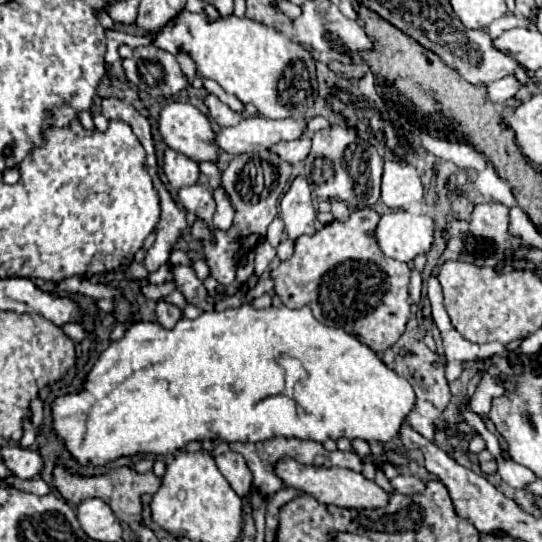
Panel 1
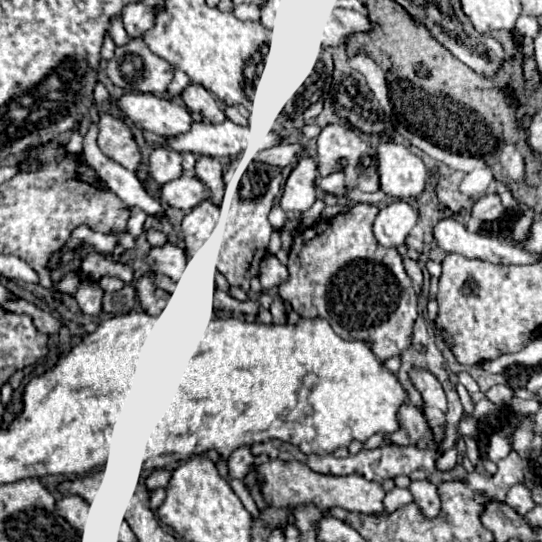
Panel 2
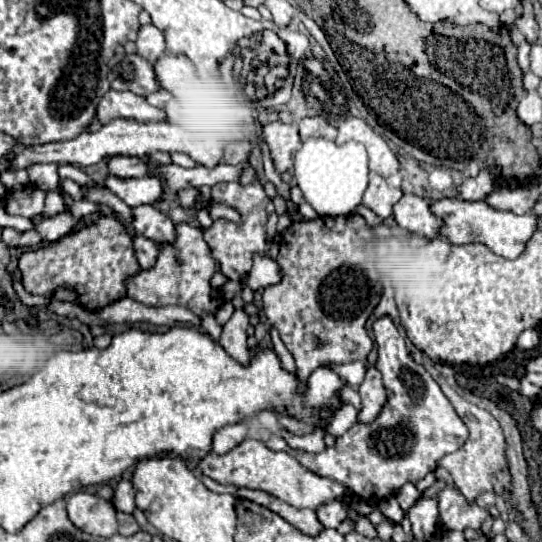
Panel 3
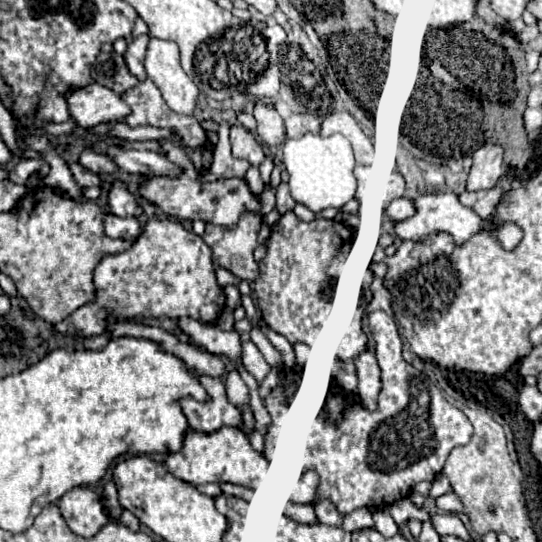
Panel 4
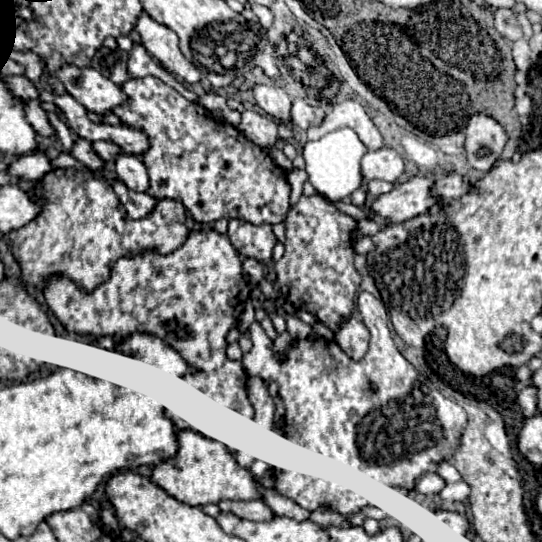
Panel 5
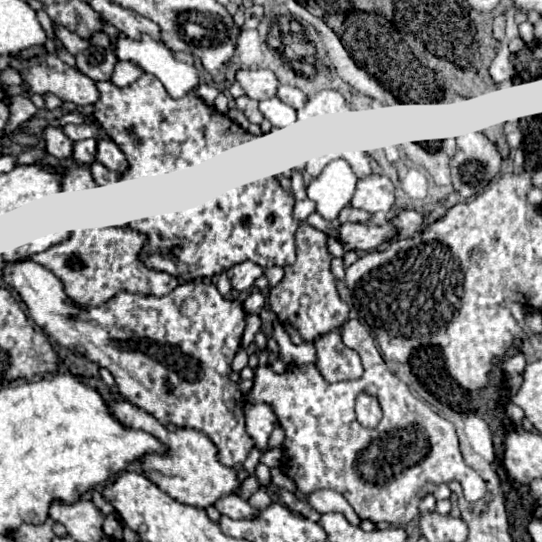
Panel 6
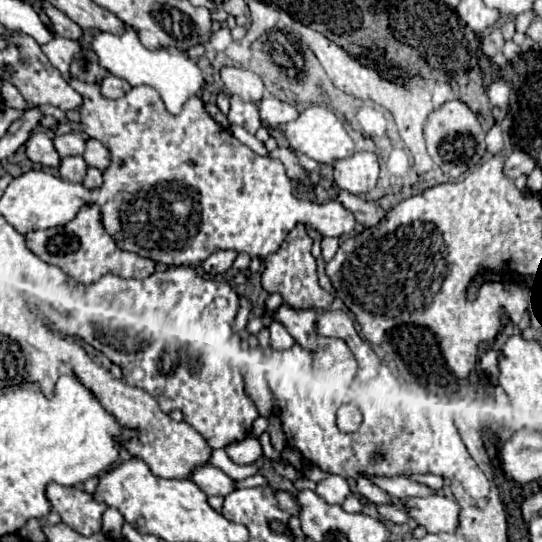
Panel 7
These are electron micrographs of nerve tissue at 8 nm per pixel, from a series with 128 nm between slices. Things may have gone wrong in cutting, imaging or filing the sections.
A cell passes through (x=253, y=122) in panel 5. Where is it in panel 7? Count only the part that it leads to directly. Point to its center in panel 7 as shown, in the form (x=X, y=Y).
(x=245, y=114)

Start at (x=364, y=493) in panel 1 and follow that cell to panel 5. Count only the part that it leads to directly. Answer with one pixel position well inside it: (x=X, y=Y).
(x=203, y=472)

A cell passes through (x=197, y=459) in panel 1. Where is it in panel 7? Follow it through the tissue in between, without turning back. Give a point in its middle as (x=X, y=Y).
(x=175, y=511)

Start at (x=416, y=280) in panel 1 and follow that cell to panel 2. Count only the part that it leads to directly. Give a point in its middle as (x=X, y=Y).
(x=413, y=270)

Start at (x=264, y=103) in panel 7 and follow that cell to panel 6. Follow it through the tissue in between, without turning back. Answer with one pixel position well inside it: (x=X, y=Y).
(x=294, y=97)

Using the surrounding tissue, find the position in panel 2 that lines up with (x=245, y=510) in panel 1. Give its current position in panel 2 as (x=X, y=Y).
(x=255, y=513)

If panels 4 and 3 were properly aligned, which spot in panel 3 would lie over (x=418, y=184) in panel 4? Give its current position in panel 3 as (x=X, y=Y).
(x=412, y=182)

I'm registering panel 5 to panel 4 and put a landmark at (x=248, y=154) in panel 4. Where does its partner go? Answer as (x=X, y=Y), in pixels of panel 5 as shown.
(x=262, y=147)

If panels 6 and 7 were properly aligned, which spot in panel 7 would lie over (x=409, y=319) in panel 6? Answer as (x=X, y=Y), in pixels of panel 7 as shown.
(x=400, y=305)

